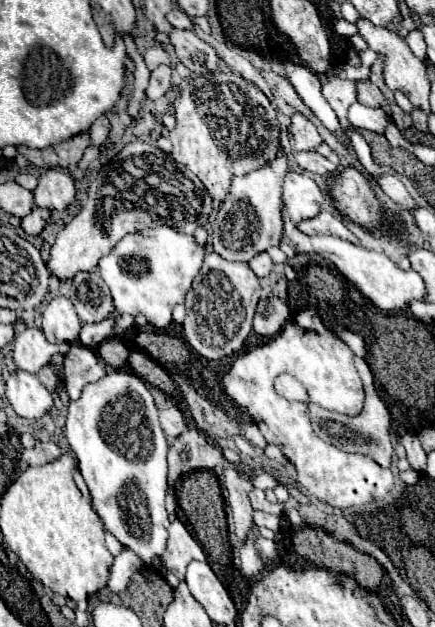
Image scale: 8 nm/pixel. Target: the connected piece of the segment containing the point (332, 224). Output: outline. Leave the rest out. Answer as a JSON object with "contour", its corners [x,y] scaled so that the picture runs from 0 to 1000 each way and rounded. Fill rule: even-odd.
{"contour":[[[740,337],[722,349],[690,352],[680,362],[703,375],[768,375],[768,378],[823,388],[823,381],[800,368],[800,362],[777,346],[768,346],[759,337]]]}

